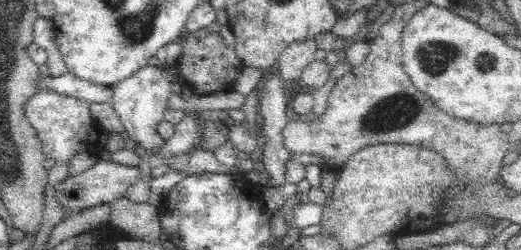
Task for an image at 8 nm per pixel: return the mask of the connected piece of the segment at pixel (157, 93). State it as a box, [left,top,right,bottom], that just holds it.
[111,65,175,153]

